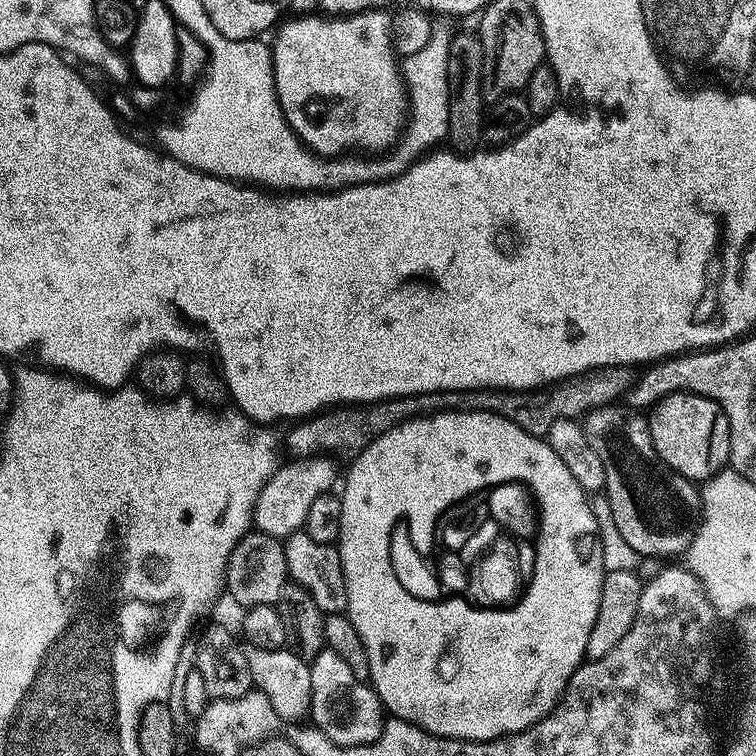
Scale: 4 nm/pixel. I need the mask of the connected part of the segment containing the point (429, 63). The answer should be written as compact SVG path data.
M433 38L418 54L405 56L402 71L409 87L410 121L406 130L406 141L416 154L431 149L447 137L447 52L448 45L440 38Z

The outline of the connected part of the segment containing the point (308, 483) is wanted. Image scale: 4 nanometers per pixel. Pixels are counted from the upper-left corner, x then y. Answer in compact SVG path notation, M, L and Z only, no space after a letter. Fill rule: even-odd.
M306 458L301 462L288 462L285 466L277 467L272 477L262 486L252 509L251 519L254 521L255 531L264 532L268 536L287 538L294 532L301 531L306 522L306 513L310 506L322 494L332 492L332 483L336 480L335 468L324 458Z

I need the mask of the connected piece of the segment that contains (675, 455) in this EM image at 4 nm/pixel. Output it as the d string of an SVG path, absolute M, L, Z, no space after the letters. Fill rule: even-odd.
M675 392L652 405L648 416L654 450L666 466L687 480L703 482L729 463L730 426L726 414L705 396L693 392Z

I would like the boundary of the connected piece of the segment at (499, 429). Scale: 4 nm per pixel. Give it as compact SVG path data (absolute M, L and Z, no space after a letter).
M435 412L433 416L419 416L386 430L386 434L374 438L374 442L370 442L366 446L366 450L358 453L349 464L352 465L349 466L348 477L344 480L344 492L339 493L342 502L342 530L338 541L340 561L346 582L346 598L348 599L346 615L348 621L354 626L354 630L358 630L358 638L362 638L362 646L366 650L366 658L370 662L370 683L376 692L376 697L385 709L397 720L405 720L430 734L445 736L451 740L496 740L499 736L509 736L515 732L526 730L537 724L543 716L550 715L555 710L560 697L564 695L570 678L576 673L577 668L585 663L584 651L586 650L586 642L590 642L590 630L594 630L594 618L598 618L598 602L602 598L602 582L605 571L598 522L595 521L591 503L586 499L586 493L582 490L582 486L578 486L574 474L570 474L570 470L566 470L562 458L558 458L558 454L554 454L547 439L531 436L529 432L522 430L522 426L514 426L514 422L510 422L510 418L502 418L493 412Z

